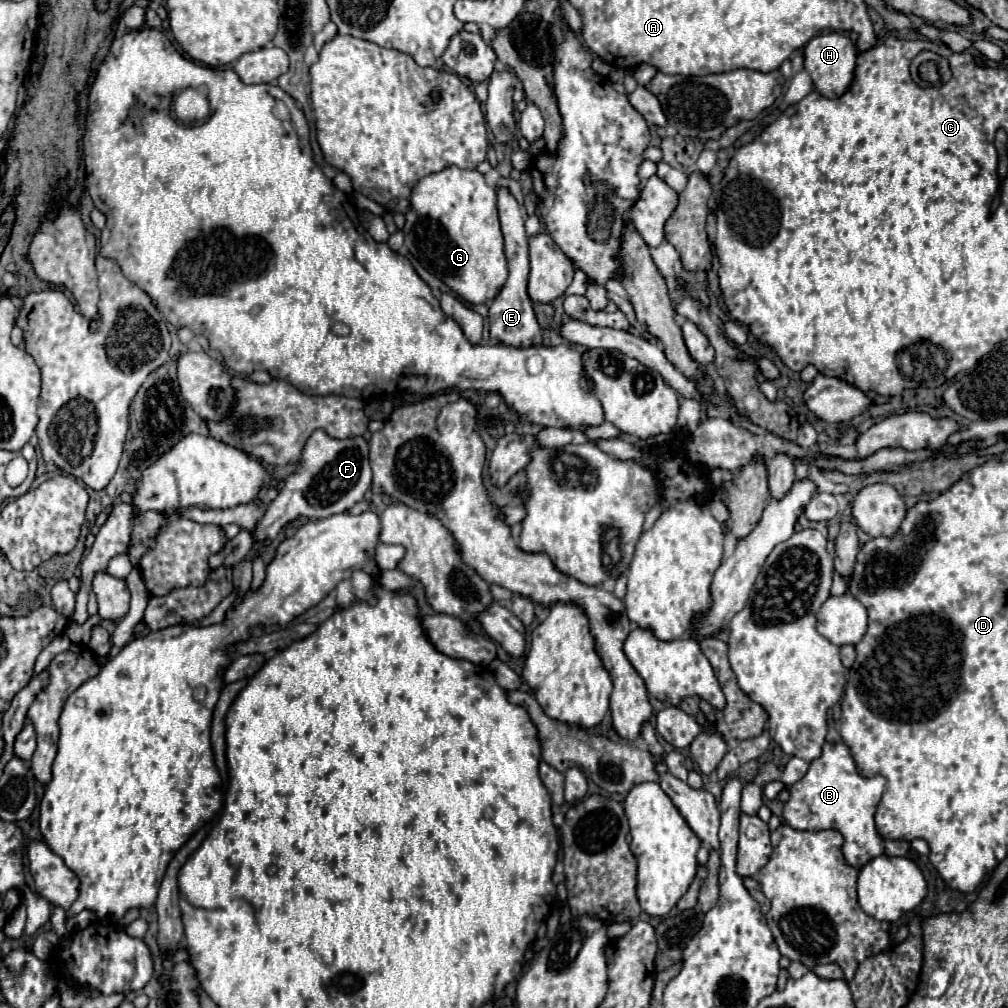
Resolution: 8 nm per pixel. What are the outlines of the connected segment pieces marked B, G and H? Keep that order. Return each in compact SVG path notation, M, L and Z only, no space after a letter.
M824 743L822 755L816 757L806 775L790 787L790 799L784 807L784 821L796 829L822 831L834 829L844 837L842 853L848 865L864 867L870 859L884 853L880 835L876 833L874 816L886 787L884 777L866 779L858 773L850 749L844 743Z
M446 167L444 171L420 179L412 191L410 201L412 207L406 213L406 225L402 229L408 251L420 261L420 265L428 273L436 275L464 301L472 305L482 305L486 301L492 301L508 279L504 241L502 241L502 231L496 211L496 189L488 187L484 175L478 173L476 169L464 171L460 167Z
M826 33L826 35L816 35L814 39L810 39L804 47L804 69L810 73L814 81L814 89L830 99L840 97L848 89L848 83L852 83L856 55L858 55L856 47L846 35Z

